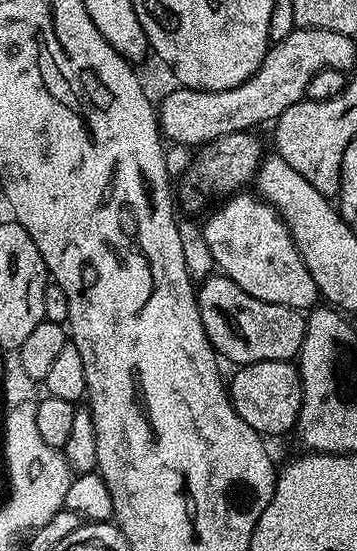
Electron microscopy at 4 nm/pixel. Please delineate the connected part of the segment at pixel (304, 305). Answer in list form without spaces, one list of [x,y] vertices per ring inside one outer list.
[[[237,191],[227,198],[225,205],[220,205],[205,221],[202,221],[202,232],[206,246],[213,256],[215,268],[223,276],[230,278],[242,291],[254,295],[254,299],[262,299],[266,303],[278,303],[282,307],[290,307],[308,311],[317,304],[316,284],[292,241],[292,233],[284,226],[284,220],[276,213],[274,206],[269,205],[263,197],[255,192]]]

